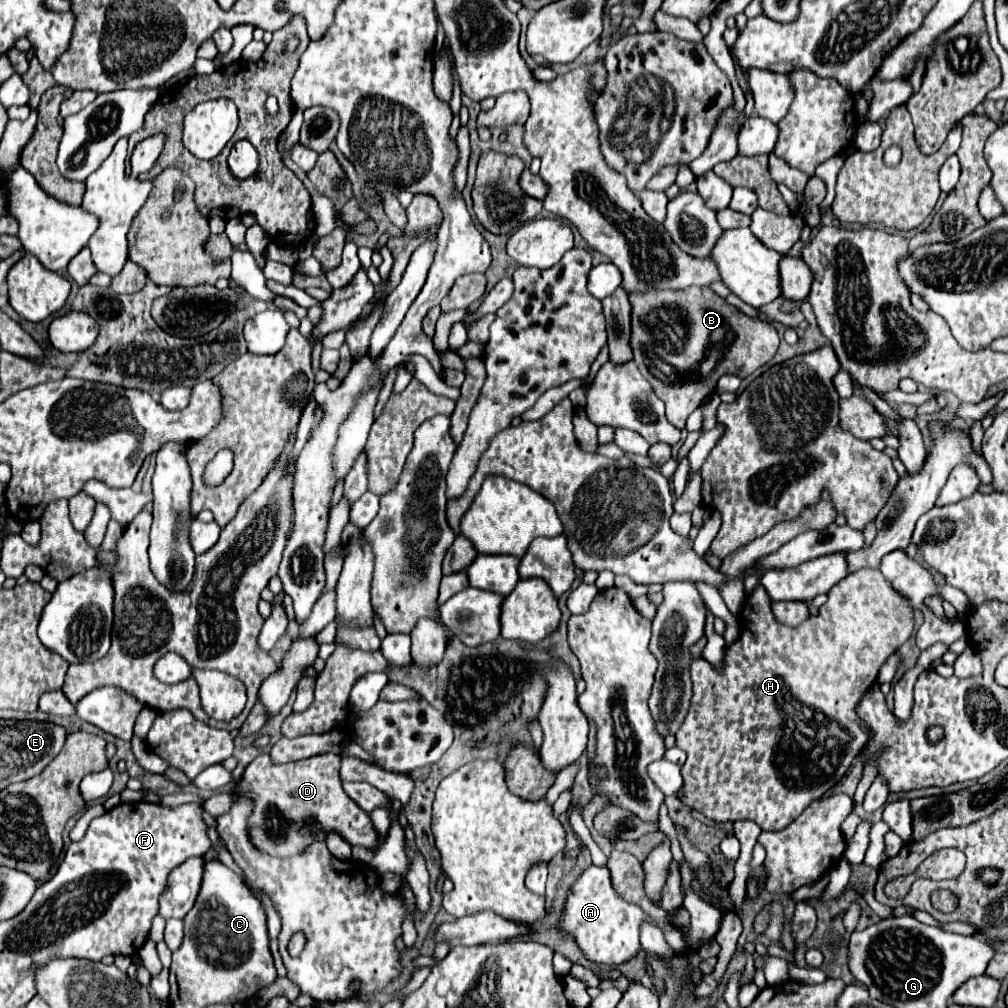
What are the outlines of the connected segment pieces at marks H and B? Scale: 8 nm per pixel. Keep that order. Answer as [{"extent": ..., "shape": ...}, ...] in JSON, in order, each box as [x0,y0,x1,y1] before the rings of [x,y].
[{"extent":[676,569,914,830],"shape":[[[862,569],[856,574],[846,576],[842,582],[838,582],[830,592],[826,604],[820,608],[816,616],[810,616],[806,622],[802,622],[798,628],[788,628],[776,622],[772,610],[770,610],[770,598],[762,584],[758,584],[752,592],[748,592],[748,598],[744,602],[742,612],[738,614],[740,620],[740,640],[736,640],[732,646],[724,650],[724,666],[722,670],[716,670],[708,660],[702,657],[694,658],[690,664],[690,678],[692,678],[692,702],[690,710],[682,722],[682,726],[676,732],[676,746],[682,748],[688,754],[686,764],[682,766],[682,778],[684,778],[684,790],[682,790],[682,802],[690,806],[692,810],[702,812],[706,818],[714,822],[736,822],[736,820],[752,820],[762,830],[782,830],[792,820],[800,816],[800,812],[816,798],[824,796],[828,790],[836,786],[836,782],[844,776],[852,760],[860,754],[862,746],[868,740],[868,730],[862,724],[862,720],[856,716],[854,708],[862,696],[874,682],[880,672],[880,668],[888,662],[888,658],[910,638],[914,620],[912,610],[908,608],[908,602],[892,590],[892,586],[886,582],[879,569]]]},{"extent":[632,288,780,428],"shape":[[[686,288],[686,290],[662,290],[662,292],[646,292],[646,294],[632,294],[632,350],[634,350],[634,362],[640,370],[640,374],[650,382],[654,394],[666,404],[666,418],[676,428],[684,428],[686,418],[708,398],[720,376],[734,374],[738,378],[750,376],[754,370],[764,366],[772,360],[772,356],[778,350],[780,338],[776,328],[762,320],[762,318],[750,318],[738,308],[726,304],[724,298],[720,298],[710,288]]]}]

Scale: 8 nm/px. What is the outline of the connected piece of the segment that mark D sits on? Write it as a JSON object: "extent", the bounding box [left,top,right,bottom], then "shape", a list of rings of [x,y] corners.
{"extent":[204,754,380,858],"shape":[[[260,754],[244,772],[242,780],[232,786],[228,792],[218,792],[204,800],[204,810],[218,818],[230,810],[242,798],[254,804],[254,814],[248,818],[250,842],[256,850],[276,858],[288,858],[300,854],[310,844],[310,826],[322,826],[322,834],[340,834],[350,846],[362,846],[376,850],[380,846],[378,834],[372,828],[370,816],[352,802],[352,798],[342,790],[340,776],[340,756],[338,754],[318,754],[312,758],[274,764],[268,754]]]}

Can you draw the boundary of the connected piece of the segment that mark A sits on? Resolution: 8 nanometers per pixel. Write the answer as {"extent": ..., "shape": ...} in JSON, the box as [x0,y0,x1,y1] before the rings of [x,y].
{"extent":[562,866,650,966],"shape":[[[590,866],[582,872],[578,882],[568,892],[566,916],[562,920],[562,928],[576,938],[576,942],[580,944],[582,952],[590,962],[614,966],[630,960],[638,952],[640,948],[638,926],[642,920],[650,920],[650,918],[636,904],[626,904],[626,900],[622,900],[614,892],[610,884],[608,868]]]}

